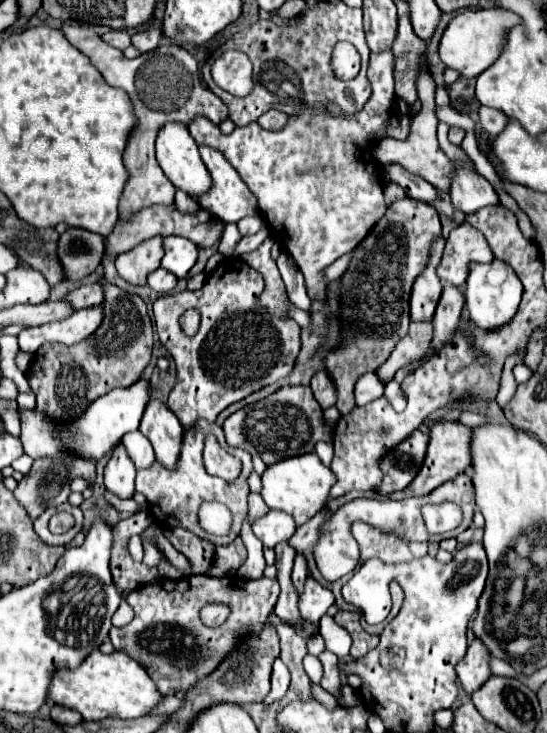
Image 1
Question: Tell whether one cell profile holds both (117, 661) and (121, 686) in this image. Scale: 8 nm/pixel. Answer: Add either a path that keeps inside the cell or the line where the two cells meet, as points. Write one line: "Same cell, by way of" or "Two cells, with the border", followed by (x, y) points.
Same cell, by way of (113, 674)

